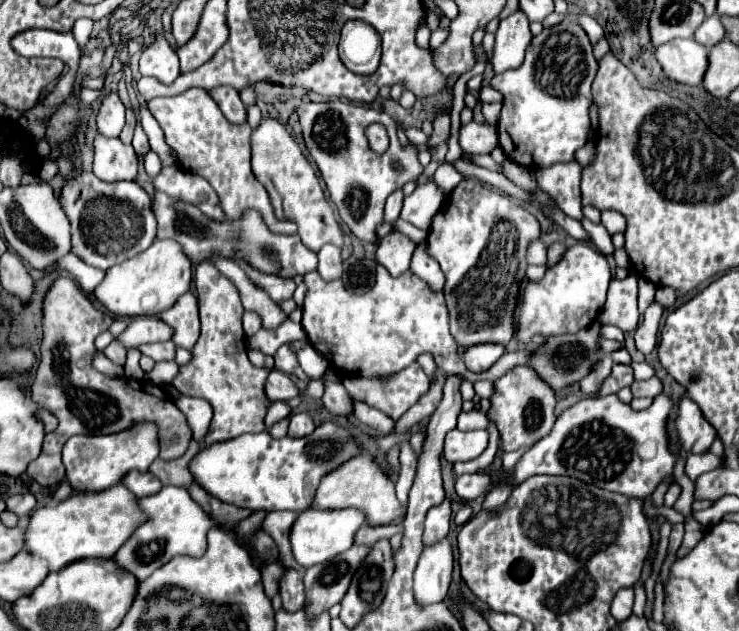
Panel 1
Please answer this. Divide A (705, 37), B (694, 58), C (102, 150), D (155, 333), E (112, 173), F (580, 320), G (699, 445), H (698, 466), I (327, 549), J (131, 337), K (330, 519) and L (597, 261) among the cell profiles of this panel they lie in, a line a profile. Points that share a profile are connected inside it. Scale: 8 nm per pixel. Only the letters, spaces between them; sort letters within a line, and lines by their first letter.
A
B
C E
D J
F L
G
H
I K

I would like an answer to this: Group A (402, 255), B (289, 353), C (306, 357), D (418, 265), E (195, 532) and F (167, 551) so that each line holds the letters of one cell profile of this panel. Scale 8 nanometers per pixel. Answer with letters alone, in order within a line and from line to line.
A
B
C
D
E F

